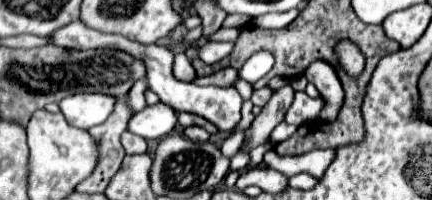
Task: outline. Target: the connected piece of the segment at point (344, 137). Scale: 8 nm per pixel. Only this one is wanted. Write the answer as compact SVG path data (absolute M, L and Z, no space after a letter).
M339 70L339 78L341 78L341 84L345 90L345 104L343 104L343 110L339 112L337 120L335 122L315 120L311 124L299 126L291 138L287 138L275 146L279 156L299 156L299 154L307 154L315 148L341 148L341 146L357 144L363 140L365 128L363 128L363 116L361 116L361 98L363 98L363 88L365 88L365 72L359 78L349 78L343 70Z

